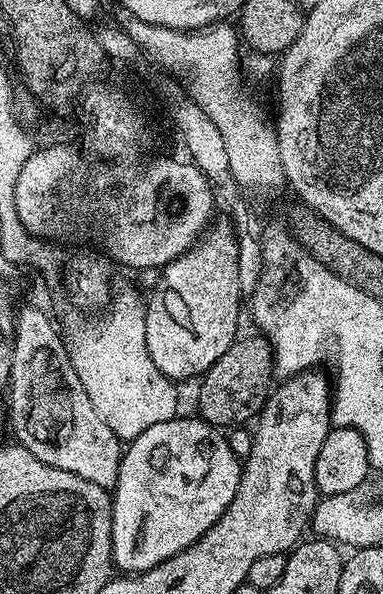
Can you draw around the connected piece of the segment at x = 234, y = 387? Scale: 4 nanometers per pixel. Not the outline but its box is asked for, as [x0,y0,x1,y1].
[198,336,274,428]

